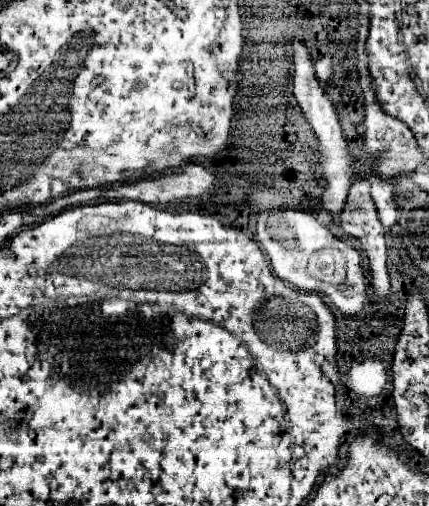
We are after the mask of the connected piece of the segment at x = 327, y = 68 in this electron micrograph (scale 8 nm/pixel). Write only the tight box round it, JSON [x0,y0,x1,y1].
[314,54,332,84]

